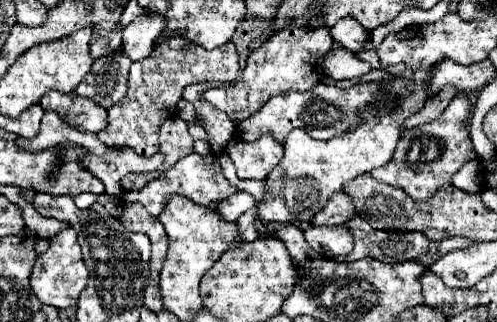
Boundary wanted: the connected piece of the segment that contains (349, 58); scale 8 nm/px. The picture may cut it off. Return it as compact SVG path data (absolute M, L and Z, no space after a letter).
M331 51L331 57L323 61L323 69L333 79L359 79L371 71L371 63L361 61L351 51Z

